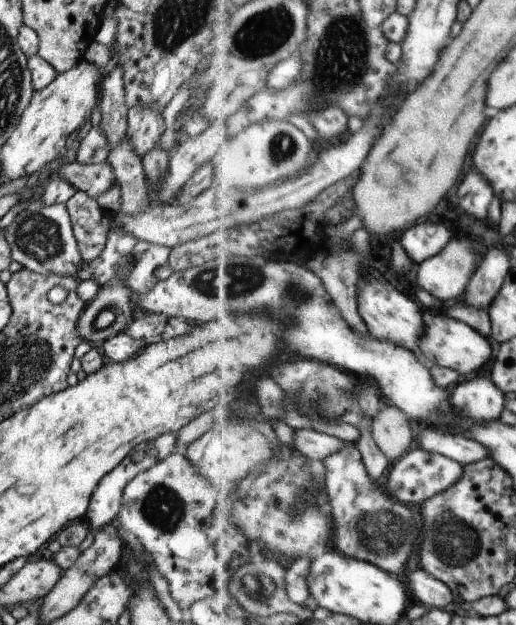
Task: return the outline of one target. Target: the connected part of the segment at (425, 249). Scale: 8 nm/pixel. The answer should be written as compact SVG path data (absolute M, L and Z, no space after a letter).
M444 222L420 223L402 237L402 243L410 257L419 265L440 255L453 241L454 235Z

